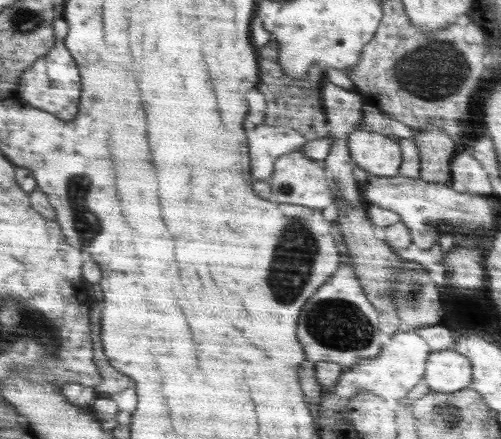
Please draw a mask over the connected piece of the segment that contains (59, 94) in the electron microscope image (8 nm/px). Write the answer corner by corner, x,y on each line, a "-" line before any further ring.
63,17
53,21
54,45
46,56
36,60
33,66
24,73
21,78
21,88
16,94
24,103
51,112
64,122
70,122
78,115
78,99
80,99
80,91
82,91
80,71
66,46
69,29
67,21

